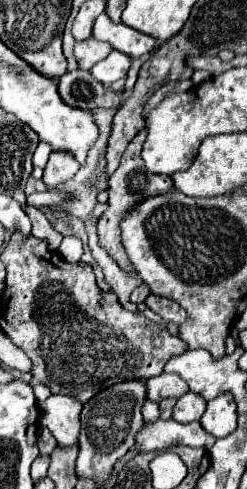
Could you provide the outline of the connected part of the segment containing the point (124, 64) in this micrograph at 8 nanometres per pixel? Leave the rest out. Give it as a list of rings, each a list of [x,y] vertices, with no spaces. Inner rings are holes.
[[[112,50],[104,60],[94,64],[94,68],[90,72],[98,82],[110,86],[112,82],[116,82],[120,78],[126,78],[128,68],[130,68],[130,58],[118,50]]]

